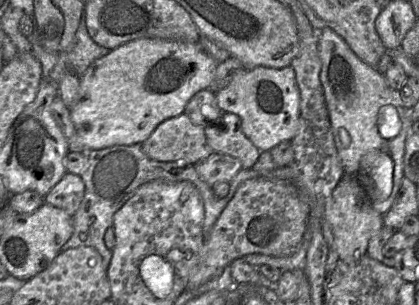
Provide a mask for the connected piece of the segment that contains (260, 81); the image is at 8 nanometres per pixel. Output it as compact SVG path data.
M290 66L281 69L243 68L235 74L226 87L215 93L215 97L219 108L224 113L233 113L240 118L242 132L261 152L270 151L282 141L291 141L298 131L300 95L294 70Z

